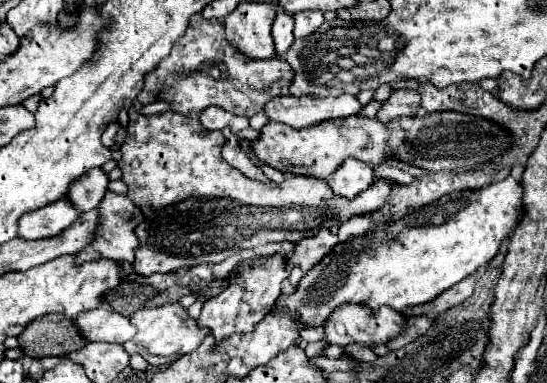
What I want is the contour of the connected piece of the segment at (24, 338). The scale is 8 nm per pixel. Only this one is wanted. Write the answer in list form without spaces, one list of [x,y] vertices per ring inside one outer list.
[[[63,314],[35,318],[35,322],[31,322],[23,334],[19,334],[19,348],[31,358],[65,356],[87,344],[89,342],[81,336],[73,320],[63,318]]]

